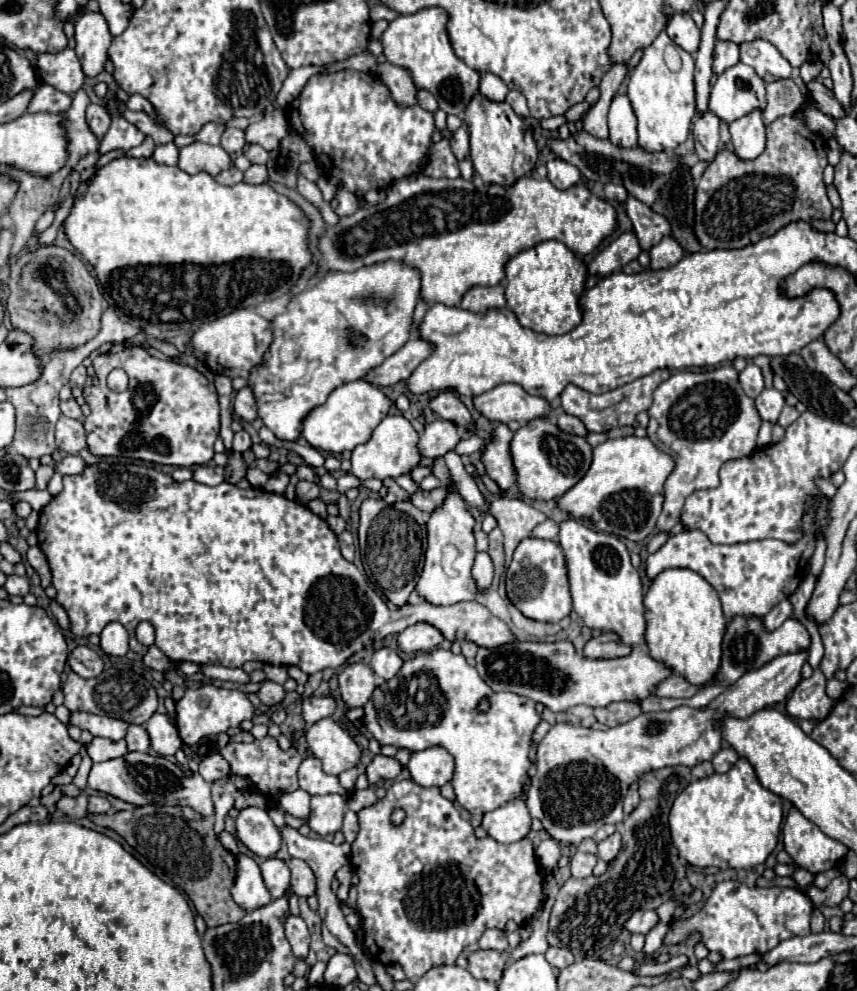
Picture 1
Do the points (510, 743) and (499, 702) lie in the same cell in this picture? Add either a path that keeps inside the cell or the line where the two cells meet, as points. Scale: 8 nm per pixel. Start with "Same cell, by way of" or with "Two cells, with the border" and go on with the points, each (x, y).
Same cell, by way of (502, 722)

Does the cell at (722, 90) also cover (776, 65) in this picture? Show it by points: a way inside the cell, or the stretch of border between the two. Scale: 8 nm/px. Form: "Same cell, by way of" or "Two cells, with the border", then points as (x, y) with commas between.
Two cells, with the border (740, 61), (751, 66), (756, 71), (756, 74), (767, 83)

